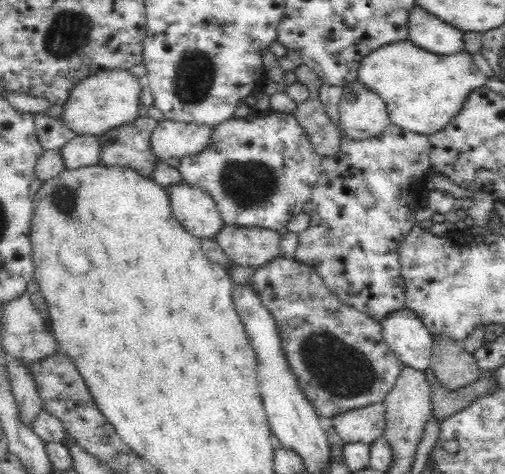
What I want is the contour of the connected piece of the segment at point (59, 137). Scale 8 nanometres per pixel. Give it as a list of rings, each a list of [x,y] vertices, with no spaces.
[[[34,113],[33,118],[38,140],[44,152],[59,151],[77,136],[72,130],[61,124],[60,120],[44,115],[44,113]]]

